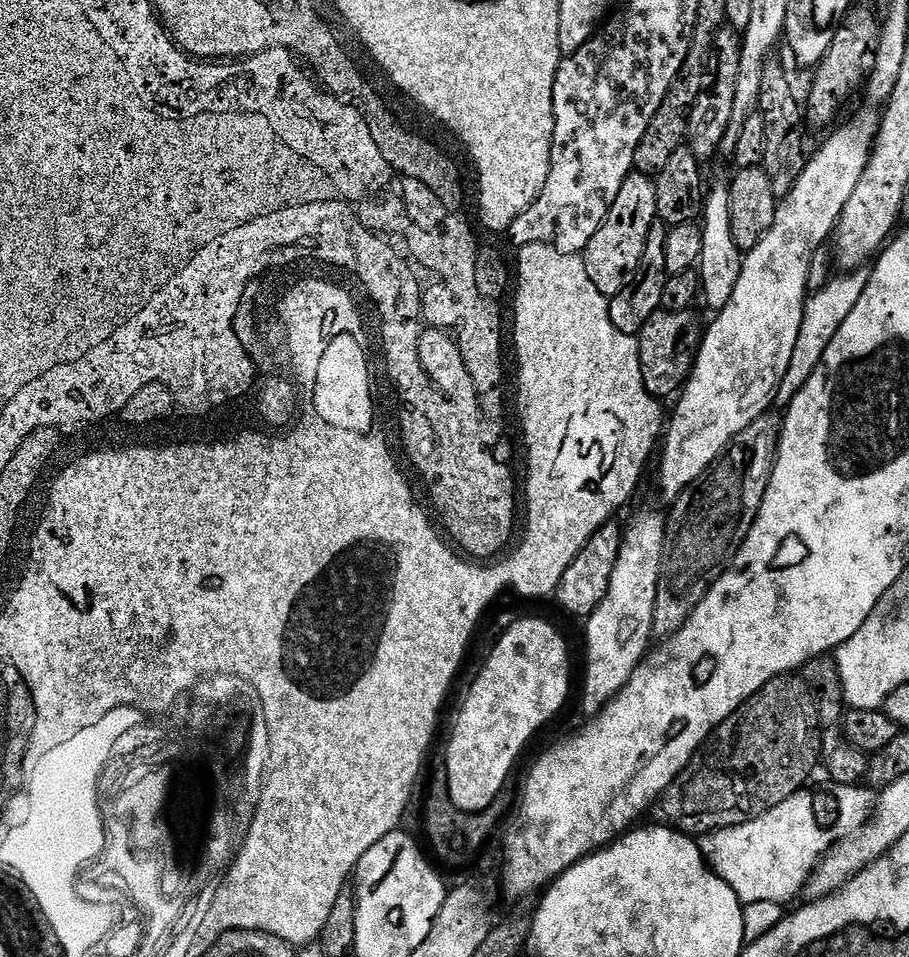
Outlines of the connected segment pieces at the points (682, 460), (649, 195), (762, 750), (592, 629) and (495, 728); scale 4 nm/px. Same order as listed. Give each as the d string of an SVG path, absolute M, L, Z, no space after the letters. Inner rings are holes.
M876 80L866 83L867 92L868 105L849 124L841 123L831 133L833 136L813 156L811 153L790 194L777 203L773 225L758 244L746 253L742 274L738 278L738 286L734 286L730 302L726 302L722 311L715 313L716 321L709 328L707 325L703 329L692 373L688 375L688 382L675 401L676 414L673 418L671 415L667 423L664 440L666 444L664 446L663 443L662 446L664 458L660 464L660 482L671 494L679 494L685 488L692 487L703 476L704 471L724 453L735 436L742 434L742 430L746 430L758 417L765 415L771 409L768 407L771 406L772 399L777 399L786 366L790 366L794 345L798 343L798 330L802 330L804 301L810 292L808 275L812 272L812 259L815 258L816 251L827 240L829 243L830 237L835 233L842 210L846 202L850 202L850 194L854 194L854 186L858 186L858 178L862 178L862 170L866 170L868 159L872 157L872 145L876 142L876 135L880 133L880 107L887 105L892 99L892 95L888 93L888 84L876 84Z
M634 170L626 182L622 182L622 190L618 190L618 198L614 198L610 214L606 214L598 234L590 238L582 253L586 262L586 274L590 274L590 282L598 286L603 296L611 298L626 290L642 262L642 250L646 250L650 226L657 223L657 220L655 183Z
M785 674L776 676L770 682L766 682L757 692L748 699L746 703L740 707L734 714L727 716L724 721L717 726L716 731L712 733L704 742L704 747L696 753L696 757L687 764L682 770L682 774L678 774L678 778L669 786L662 797L662 805L664 804L664 816L671 827L685 834L703 834L706 832L716 832L719 828L729 828L735 824L741 824L747 820L758 818L763 812L774 810L774 806L778 806L782 802L786 802L786 798L790 798L796 792L801 791L805 787L804 784L812 776L812 771L818 768L822 757L820 754L820 738L822 735L822 717L820 709L816 706L816 699L812 697L812 691L808 688L803 675Z
M640 512L624 528L624 541L610 578L610 590L606 598L597 606L592 615L587 617L588 624L588 665L584 668L584 700L588 704L603 706L616 693L624 689L628 679L634 674L641 660L649 651L648 640L653 639L652 623L654 622L655 602L658 598L658 578L664 565L664 543L668 533L668 522L665 513Z
M532 616L529 620L516 620L500 636L496 649L488 656L484 669L476 676L448 740L448 753L444 756L448 777L448 796L452 804L464 814L484 814L494 798L509 783L508 775L520 756L520 751L532 740L532 735L547 720L560 712L568 700L568 683L572 680L572 668L568 665L568 644L564 636L548 620Z

